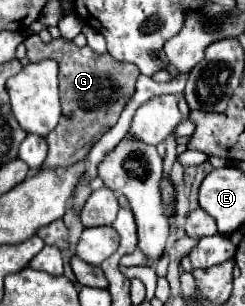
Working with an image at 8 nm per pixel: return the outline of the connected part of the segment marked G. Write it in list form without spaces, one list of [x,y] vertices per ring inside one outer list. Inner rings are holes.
[[[29,35],[25,39],[29,61],[55,59],[59,63],[59,91],[61,91],[61,121],[47,135],[49,153],[43,163],[43,169],[51,167],[67,167],[73,165],[73,155],[83,149],[93,137],[95,141],[107,133],[119,119],[127,101],[135,93],[135,81],[139,77],[139,69],[125,61],[115,61],[109,53],[95,53],[91,47],[77,47],[73,41],[65,37],[53,39],[51,43],[43,43],[39,35]]]

